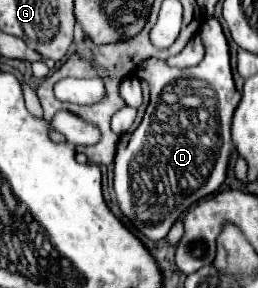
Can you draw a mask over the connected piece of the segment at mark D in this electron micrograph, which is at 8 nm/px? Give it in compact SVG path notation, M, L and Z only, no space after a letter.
M209 18L199 32L205 58L193 68L169 68L163 66L163 60L149 60L137 76L151 86L151 102L147 106L145 118L139 128L131 134L123 134L117 144L115 156L115 196L121 212L135 224L135 228L151 240L161 240L167 236L173 222L185 212L191 204L203 196L215 192L227 172L229 154L231 154L231 118L241 102L241 94L235 88L229 64L229 46L223 34L223 28L217 18Z

